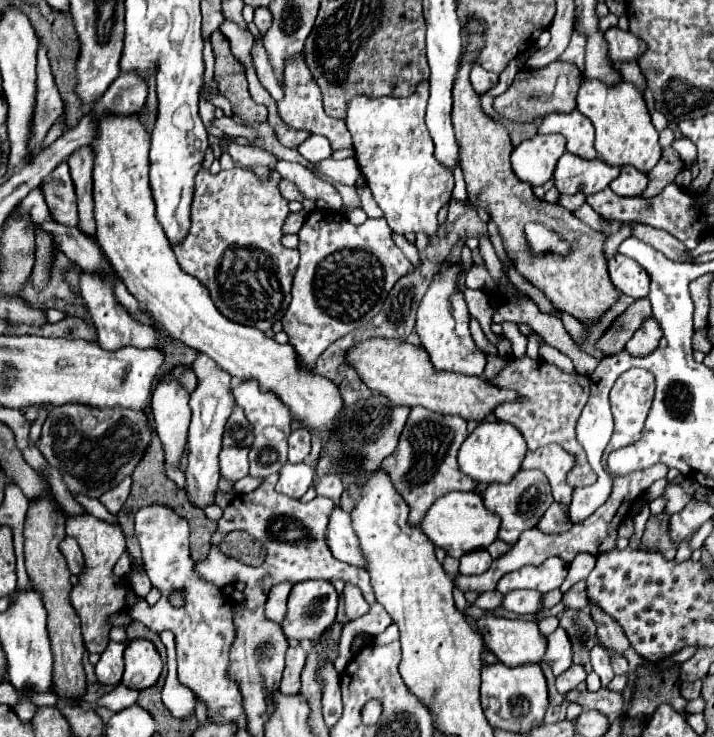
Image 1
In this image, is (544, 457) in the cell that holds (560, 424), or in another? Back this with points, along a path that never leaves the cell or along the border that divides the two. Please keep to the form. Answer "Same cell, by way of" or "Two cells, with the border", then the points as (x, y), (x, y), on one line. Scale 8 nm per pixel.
Two cells, with the border (528, 450), (534, 452), (536, 449), (548, 446), (549, 444), (560, 444), (575, 459), (575, 465), (566, 477), (567, 484), (573, 487)

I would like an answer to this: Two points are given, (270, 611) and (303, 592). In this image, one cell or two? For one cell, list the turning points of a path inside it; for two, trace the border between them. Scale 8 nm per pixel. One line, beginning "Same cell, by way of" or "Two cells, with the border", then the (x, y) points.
Two cells, with the border (280, 623), (283, 623), (286, 614), (286, 605), (289, 599), (289, 594), (292, 585)

